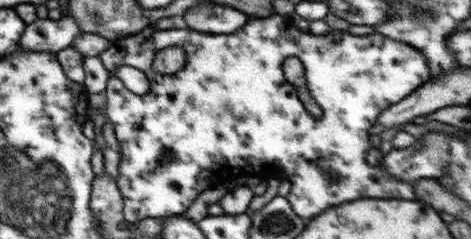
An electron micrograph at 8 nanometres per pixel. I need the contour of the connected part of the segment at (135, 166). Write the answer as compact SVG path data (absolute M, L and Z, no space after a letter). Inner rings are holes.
M270 16L270 18L252 18L252 20L248 20L248 24L244 24L244 28L240 28L234 34L204 34L204 32L196 32L196 30L160 30L158 32L158 30L147 27L138 32L137 35L113 40L111 46L105 52L102 52L98 58L102 60L103 66L110 74L107 88L105 89L107 101L106 114L114 125L115 135L120 145L120 155L122 155L119 167L119 180L116 181L116 184L123 196L123 214L127 222L136 223L143 218L183 214L202 191L217 188L223 185L224 181L228 178L252 177L253 175L260 178L268 177L288 180L295 190L290 192L286 198L290 201L292 210L300 218L314 218L314 216L322 214L324 210L328 210L332 206L356 200L356 198L404 198L404 200L416 200L412 183L394 180L392 176L386 174L386 170L384 172L380 170L380 166L383 166L384 154L370 144L370 134L368 133L368 129L378 122L378 115L384 109L406 99L414 90L422 87L430 78L430 68L427 66L426 58L409 45L377 33L368 34L367 36L354 36L354 34L350 34L347 31L333 30L324 35L315 36L311 32L300 32L290 18L286 22L286 18L282 18L282 16ZM174 44L184 46L184 50L188 52L188 62L186 65L180 71L169 75L154 72L152 63L155 55L158 54L158 50L174 46ZM290 56L298 58L303 65L308 91L323 110L321 118L315 118L306 111L302 102L298 100L296 88L289 84L289 82L286 82L282 67L286 58ZM121 66L134 67L144 72L150 82L150 90L143 96L130 92L124 86L122 80L115 75L115 72Z

